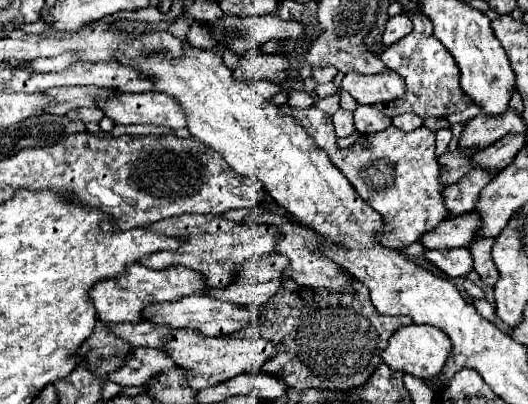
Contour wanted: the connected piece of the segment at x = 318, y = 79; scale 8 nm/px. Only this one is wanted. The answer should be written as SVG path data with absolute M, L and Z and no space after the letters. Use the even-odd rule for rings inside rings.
M316 66L316 68L312 68L312 78L314 78L316 84L326 84L336 74L338 74L338 70L334 66Z

